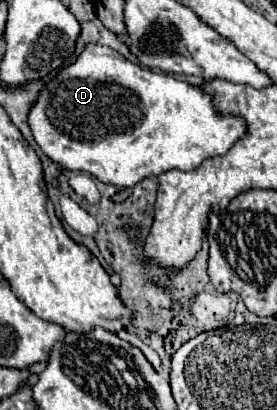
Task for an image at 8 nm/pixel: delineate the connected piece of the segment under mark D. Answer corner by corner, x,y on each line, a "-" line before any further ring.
89,44
75,64
63,68
59,76
43,88
35,108
29,112
29,126
37,144
53,162
65,170
89,172
97,180
119,188
135,186
147,176
159,176
173,168
195,170
203,160
227,154
247,132
247,124
241,116
221,114
213,106
211,94
203,92
199,86
133,64
119,52
99,44

